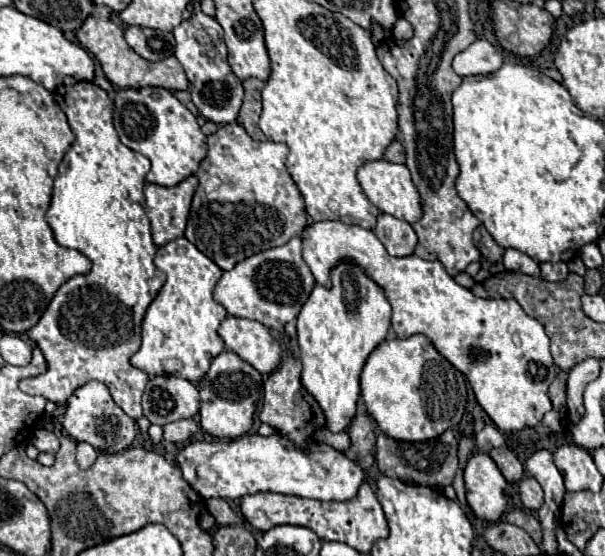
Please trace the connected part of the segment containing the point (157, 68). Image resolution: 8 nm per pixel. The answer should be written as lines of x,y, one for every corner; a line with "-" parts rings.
88,16
88,20
76,30
76,40
84,50
96,56
100,62
106,78
120,88
146,88
146,86
158,86
166,90
186,90
188,78
184,74
182,64
176,60
176,56
164,58
160,62
148,62
142,56
138,56
128,42
124,40
124,30
114,20
102,20
98,16

